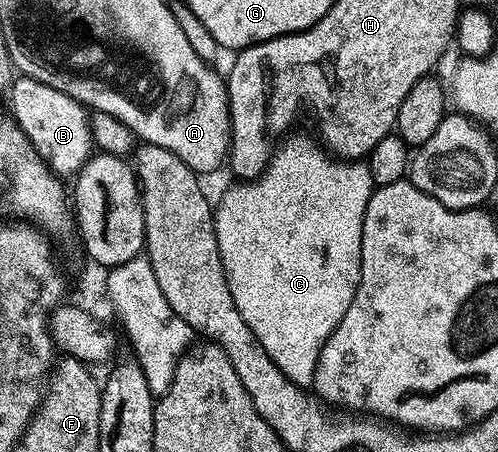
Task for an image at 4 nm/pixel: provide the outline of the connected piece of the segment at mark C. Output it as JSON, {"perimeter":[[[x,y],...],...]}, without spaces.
{"perimeter":[[[294,139],[291,143],[283,142],[274,152],[270,166],[253,181],[242,181],[239,187],[230,187],[222,195],[222,200],[213,208],[216,241],[220,249],[222,264],[226,270],[226,280],[234,298],[236,309],[240,309],[240,317],[256,333],[256,341],[264,345],[268,357],[297,387],[309,388],[314,382],[316,365],[320,357],[320,349],[324,341],[328,341],[330,334],[340,325],[344,313],[348,313],[348,305],[352,305],[352,297],[356,297],[356,289],[360,285],[362,272],[362,230],[364,229],[364,209],[368,209],[370,195],[376,188],[370,176],[369,166],[362,161],[339,161],[328,157],[325,150],[320,149],[317,142],[309,143],[306,139]]]}

